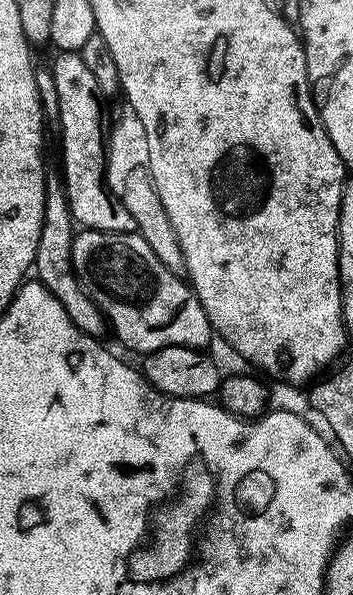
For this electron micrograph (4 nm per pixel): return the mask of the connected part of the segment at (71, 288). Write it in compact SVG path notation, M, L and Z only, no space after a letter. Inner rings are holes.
M48 175L46 182L45 216L41 222L41 238L37 242L37 254L33 265L34 275L65 306L71 321L85 335L103 338L103 335L108 335L109 332L107 317L103 315L97 302L93 298L89 298L89 294L83 289L79 277L75 275L75 267L71 261L77 225L71 216L71 207L67 201L67 189L63 187L62 179L58 175Z

